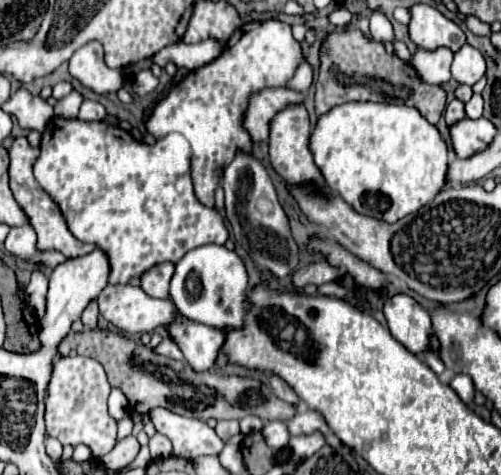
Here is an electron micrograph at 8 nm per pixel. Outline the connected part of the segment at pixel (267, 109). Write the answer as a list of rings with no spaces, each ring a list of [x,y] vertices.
[[[282,87],[266,89],[250,99],[250,111],[246,113],[246,127],[253,141],[267,141],[269,138],[270,119],[286,109],[288,105],[302,105],[304,95],[300,91]]]

